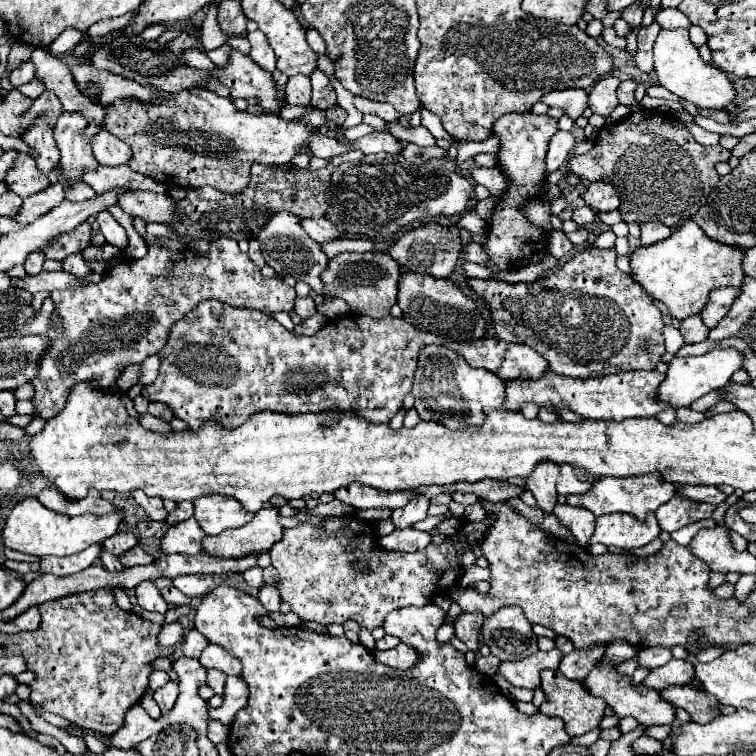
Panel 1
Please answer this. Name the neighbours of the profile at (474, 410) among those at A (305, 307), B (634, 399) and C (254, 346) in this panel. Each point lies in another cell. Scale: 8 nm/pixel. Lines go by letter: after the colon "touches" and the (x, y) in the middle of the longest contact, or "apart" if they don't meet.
A: apart
B: touches (505, 395)
C: touches (460, 356)

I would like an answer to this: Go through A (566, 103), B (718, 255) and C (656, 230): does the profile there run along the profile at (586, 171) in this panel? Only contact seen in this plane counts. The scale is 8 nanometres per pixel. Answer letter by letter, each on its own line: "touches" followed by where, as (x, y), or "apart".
A: apart
B: touches (681, 224)
C: touches (658, 222)

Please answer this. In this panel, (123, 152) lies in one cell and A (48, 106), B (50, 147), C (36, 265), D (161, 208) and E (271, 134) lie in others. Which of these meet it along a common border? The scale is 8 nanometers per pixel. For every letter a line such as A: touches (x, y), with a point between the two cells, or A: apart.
A: apart
B: apart
C: apart
D: apart
E: touches (121, 140)

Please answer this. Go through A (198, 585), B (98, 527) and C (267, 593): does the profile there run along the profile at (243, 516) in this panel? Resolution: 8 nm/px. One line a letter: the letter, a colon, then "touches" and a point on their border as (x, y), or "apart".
A: apart
B: apart
C: apart

